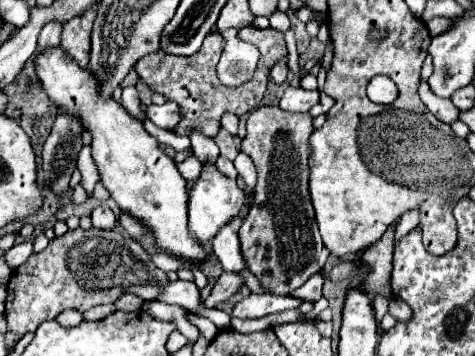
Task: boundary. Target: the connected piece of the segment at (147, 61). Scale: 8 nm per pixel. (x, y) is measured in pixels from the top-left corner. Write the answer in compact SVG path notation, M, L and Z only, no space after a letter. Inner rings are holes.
M248 25L244 29L240 29L238 37L242 41L250 41L260 49L260 63L256 67L254 77L240 85L240 87L224 87L218 83L216 79L216 63L220 59L220 53L224 49L224 39L218 31L212 31L206 35L202 49L194 55L188 57L176 57L176 55L168 55L164 51L154 51L146 57L142 57L136 65L134 71L138 73L138 77L156 93L166 95L170 101L176 101L182 109L182 121L176 127L178 135L188 135L190 129L198 129L208 137L216 137L218 129L220 129L220 115L230 111L234 115L244 115L252 109L256 109L266 93L266 83L268 83L268 73L270 69L286 55L286 43L284 43L284 33L278 29L256 29L254 25Z

